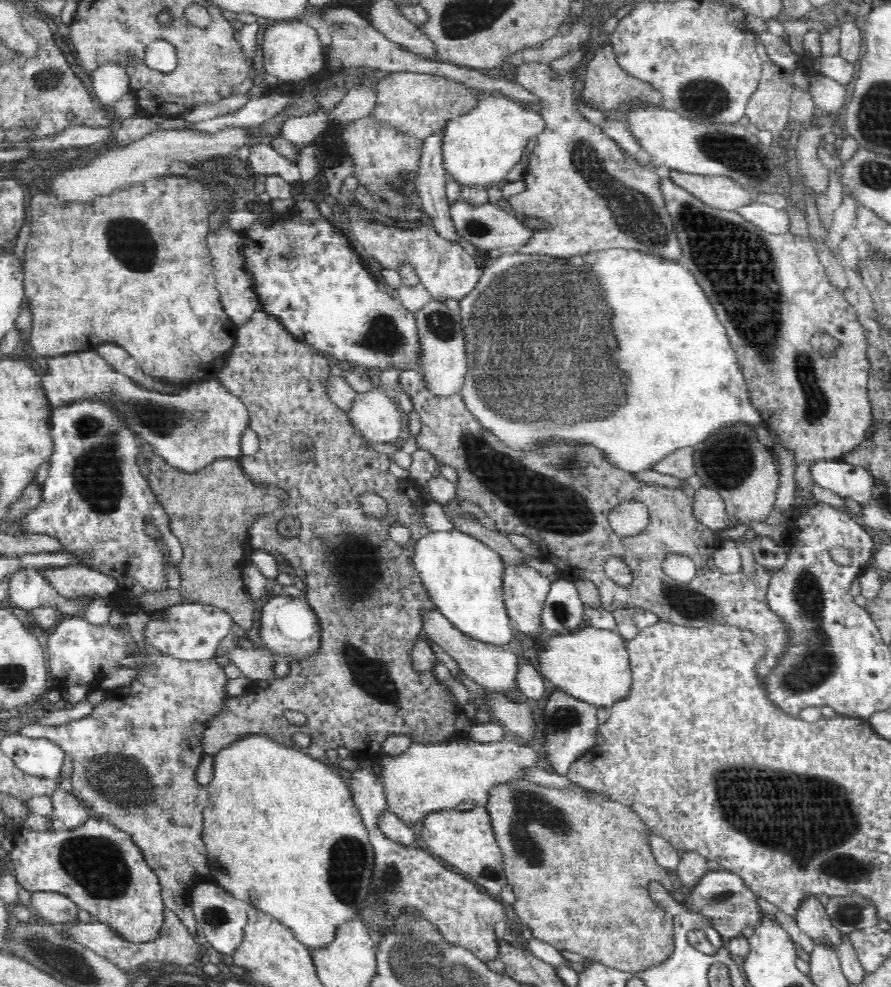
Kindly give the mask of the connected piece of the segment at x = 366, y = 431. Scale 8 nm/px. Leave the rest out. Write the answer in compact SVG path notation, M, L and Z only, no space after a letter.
M374 384L368 392L356 392L352 408L346 414L353 427L368 441L394 443L403 430L400 412L395 401L386 395L381 386L375 386Z

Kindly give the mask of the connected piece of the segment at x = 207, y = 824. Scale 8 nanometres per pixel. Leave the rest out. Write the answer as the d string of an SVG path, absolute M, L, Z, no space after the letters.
M249 735L244 736L242 739L237 739L236 743L232 743L231 746L222 748L220 752L217 752L213 756L214 764L214 775L213 780L208 784L207 790L209 793L208 807L204 809L203 812L203 831L202 831L202 841L204 841L204 847L206 848L205 858L207 858L209 871L211 871L212 878L211 882L216 883L222 887L229 894L234 896L234 898L248 904L251 908L253 907L256 911L265 912L265 914L270 915L272 918L280 921L285 927L288 927L290 931L293 932L294 938L300 944L308 947L310 950L318 950L318 948L325 948L328 944L332 943L332 940L336 939L336 928L343 927L345 923L350 922L350 920L359 920L363 922L360 918L360 910L364 908L367 904L365 900L368 897L368 886L370 886L370 880L372 875L372 870L374 870L374 848L372 848L371 840L369 839L369 833L367 832L367 826L364 824L360 809L356 808L353 802L353 795L349 790L347 782L339 776L337 767L334 766L333 762L329 760L319 760L314 759L308 754L304 754L295 748L288 748L277 744L275 740L268 738L265 735Z

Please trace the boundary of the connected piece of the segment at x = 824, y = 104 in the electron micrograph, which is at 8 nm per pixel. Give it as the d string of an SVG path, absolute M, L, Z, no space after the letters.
M820 74L812 75L809 82L809 92L818 111L838 113L846 102L846 86Z

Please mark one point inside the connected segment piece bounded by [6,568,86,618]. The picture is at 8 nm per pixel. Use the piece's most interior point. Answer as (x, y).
(28, 588)

